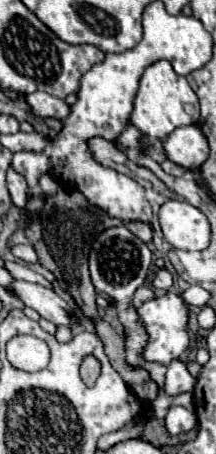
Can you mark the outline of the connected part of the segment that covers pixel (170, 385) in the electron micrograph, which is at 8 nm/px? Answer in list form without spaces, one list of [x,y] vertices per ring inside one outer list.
[[[173,360],[167,368],[165,382],[163,382],[161,390],[169,396],[177,396],[183,392],[191,392],[193,386],[195,386],[195,378],[187,372],[185,364],[181,360]]]

